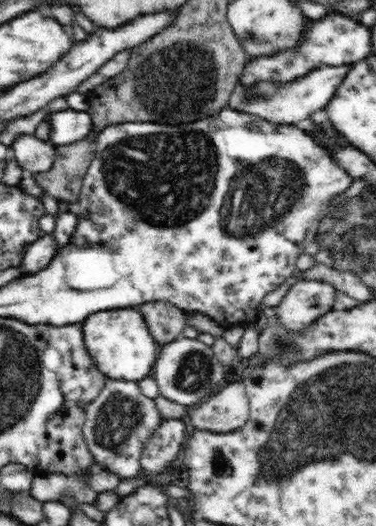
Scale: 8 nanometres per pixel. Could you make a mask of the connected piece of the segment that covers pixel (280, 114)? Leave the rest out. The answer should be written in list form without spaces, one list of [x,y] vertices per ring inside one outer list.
[[[351,65],[322,66],[289,83],[263,81],[255,83],[255,86],[239,86],[237,82],[229,95],[227,106],[251,112],[275,125],[295,126],[299,120],[310,116],[314,111],[319,111],[319,108],[324,108],[333,99],[350,69]]]

